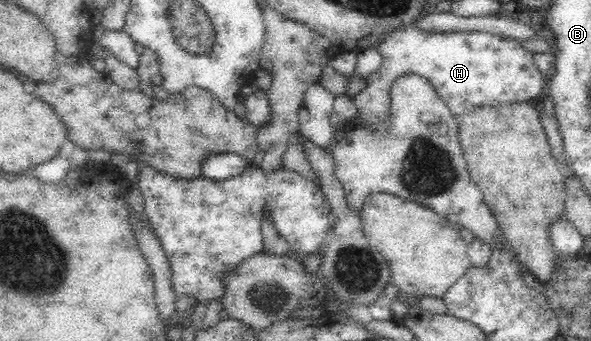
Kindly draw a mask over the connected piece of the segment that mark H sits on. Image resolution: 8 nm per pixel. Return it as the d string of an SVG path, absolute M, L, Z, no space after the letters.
M407 26L390 32L380 42L377 49L383 56L380 68L369 75L367 85L360 94L353 95L353 103L356 107L355 126L370 129L370 131L385 131L391 121L390 90L392 84L400 76L415 74L424 77L440 95L440 99L448 104L454 118L470 112L474 107L482 104L500 104L526 102L532 100L544 90L544 76L537 69L534 53L524 48L523 43L505 36L488 34L470 30L468 32L436 32L434 30L420 30L417 26Z

